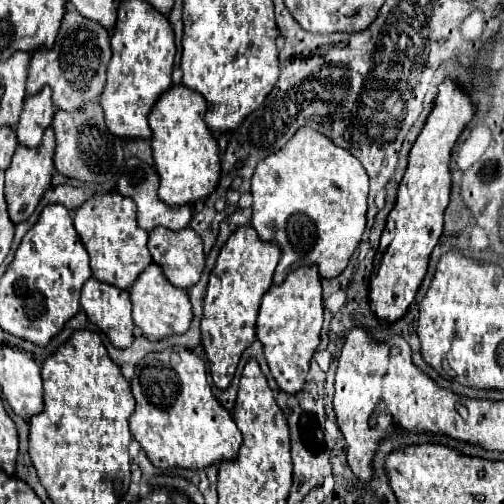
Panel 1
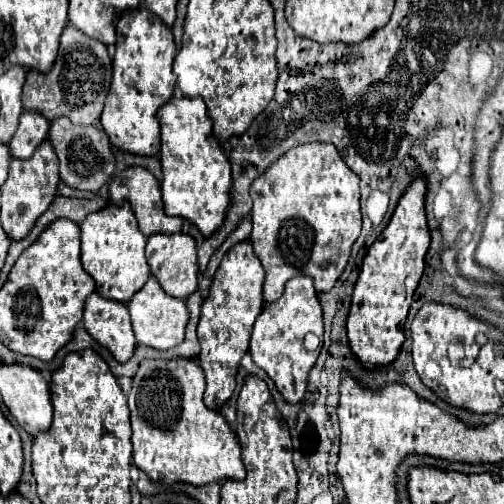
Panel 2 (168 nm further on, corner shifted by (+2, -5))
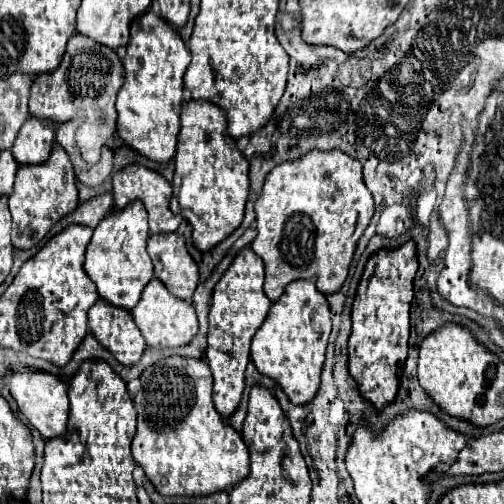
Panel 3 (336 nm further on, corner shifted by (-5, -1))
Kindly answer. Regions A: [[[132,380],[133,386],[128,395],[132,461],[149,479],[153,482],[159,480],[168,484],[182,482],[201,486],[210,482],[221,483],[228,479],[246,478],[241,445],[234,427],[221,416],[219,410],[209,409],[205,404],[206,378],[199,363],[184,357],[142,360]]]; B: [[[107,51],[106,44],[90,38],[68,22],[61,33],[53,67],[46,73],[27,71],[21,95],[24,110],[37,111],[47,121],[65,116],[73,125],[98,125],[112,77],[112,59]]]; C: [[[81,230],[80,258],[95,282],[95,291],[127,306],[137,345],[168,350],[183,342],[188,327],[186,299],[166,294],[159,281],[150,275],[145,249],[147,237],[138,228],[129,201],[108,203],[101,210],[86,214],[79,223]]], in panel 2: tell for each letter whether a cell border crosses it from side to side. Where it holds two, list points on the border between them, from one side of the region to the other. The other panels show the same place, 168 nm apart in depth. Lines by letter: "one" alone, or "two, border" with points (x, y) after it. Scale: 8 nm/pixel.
A: one
B: one
C: two, border (150, 275), (145, 283), (126, 302), (126, 305)

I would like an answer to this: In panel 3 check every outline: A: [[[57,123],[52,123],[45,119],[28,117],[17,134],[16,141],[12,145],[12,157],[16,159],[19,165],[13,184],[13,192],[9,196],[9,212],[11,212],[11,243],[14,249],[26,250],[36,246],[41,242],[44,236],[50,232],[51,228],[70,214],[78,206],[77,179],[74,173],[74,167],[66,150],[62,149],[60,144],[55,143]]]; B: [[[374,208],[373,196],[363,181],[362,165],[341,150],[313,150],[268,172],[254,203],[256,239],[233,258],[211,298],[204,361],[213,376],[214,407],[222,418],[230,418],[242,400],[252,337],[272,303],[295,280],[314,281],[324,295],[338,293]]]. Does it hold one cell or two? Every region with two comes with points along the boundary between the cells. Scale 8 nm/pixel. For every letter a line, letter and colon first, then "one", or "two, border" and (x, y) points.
A: two, border (55, 143), (51, 147), (48, 157), (41, 163), (19, 165)
B: two, border (251, 245), (251, 249), (259, 257), (264, 267), (262, 289), (272, 302)

